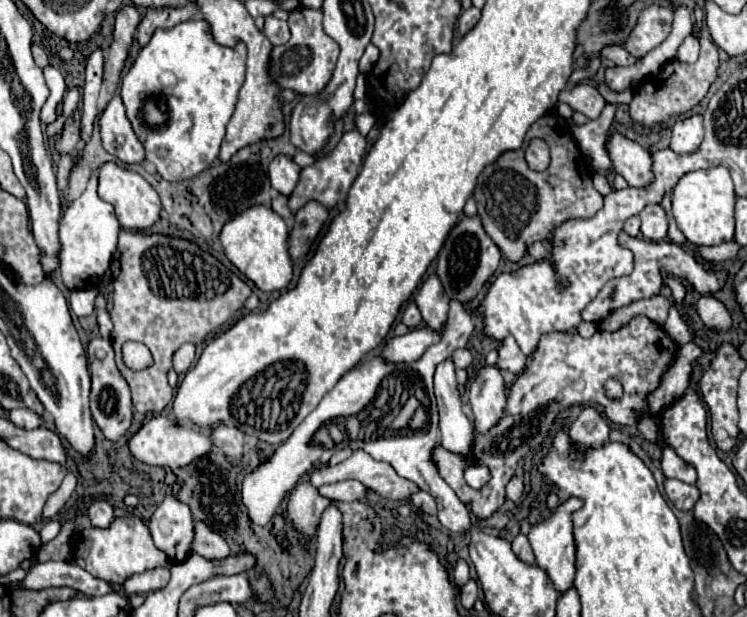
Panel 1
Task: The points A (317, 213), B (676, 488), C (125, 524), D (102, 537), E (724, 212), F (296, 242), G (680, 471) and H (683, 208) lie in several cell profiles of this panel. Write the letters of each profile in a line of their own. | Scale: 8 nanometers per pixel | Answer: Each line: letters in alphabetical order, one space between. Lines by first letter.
A F
B
C D
E H
G

